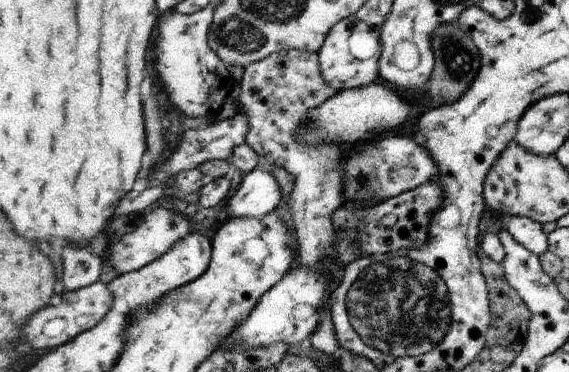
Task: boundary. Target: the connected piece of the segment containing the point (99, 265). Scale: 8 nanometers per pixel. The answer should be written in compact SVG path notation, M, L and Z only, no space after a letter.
M65 248L65 291L79 290L102 280L104 257L99 257L89 248Z

